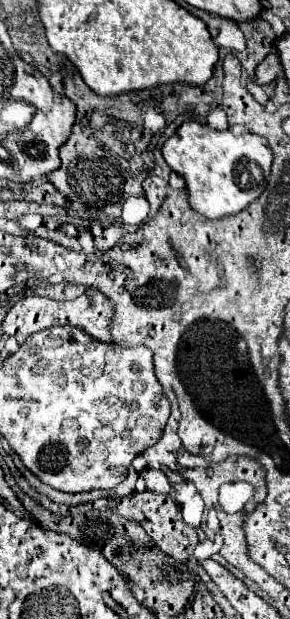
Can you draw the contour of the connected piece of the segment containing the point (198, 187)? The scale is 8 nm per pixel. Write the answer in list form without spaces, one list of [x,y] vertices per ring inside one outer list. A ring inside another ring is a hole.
[[[185,121],[175,131],[175,135],[165,141],[163,157],[175,173],[185,177],[191,207],[207,219],[221,219],[227,215],[235,215],[235,213],[243,211],[243,207],[247,207],[251,201],[255,201],[261,195],[261,191],[265,189],[267,177],[271,171],[271,161],[273,161],[271,147],[267,145],[267,141],[261,135],[255,135],[251,131],[243,131],[241,135],[233,135],[231,129],[217,131],[217,129],[211,129],[209,125],[203,125],[199,121]]]

